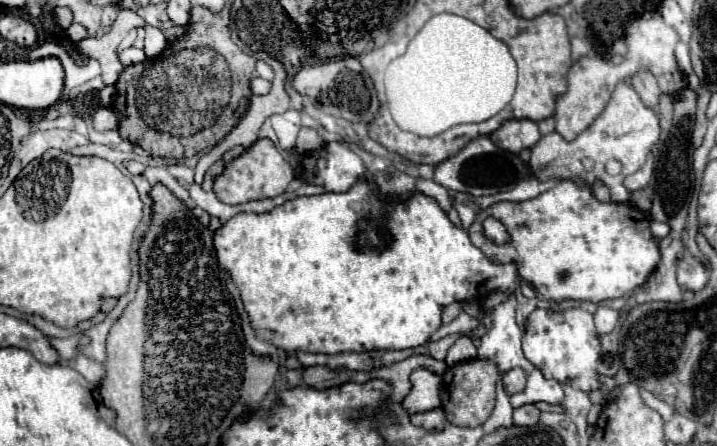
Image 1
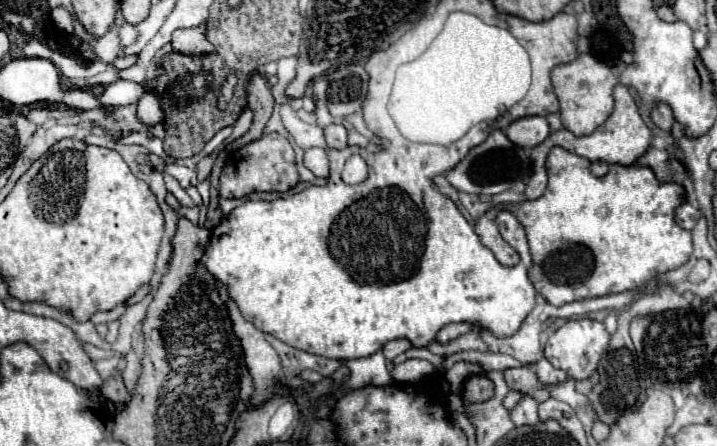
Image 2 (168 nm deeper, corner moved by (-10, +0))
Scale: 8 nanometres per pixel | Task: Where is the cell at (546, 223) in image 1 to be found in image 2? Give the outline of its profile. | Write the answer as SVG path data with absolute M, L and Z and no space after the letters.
M554 148L548 156L548 188L536 200L524 200L518 204L500 204L490 208L482 218L476 220L476 234L482 244L494 252L494 240L498 228L494 224L498 210L510 210L526 230L530 252L532 252L532 274L530 280L536 290L552 304L562 306L566 302L596 298L606 294L620 294L626 290L638 290L650 278L666 274L682 266L692 254L690 232L682 230L674 222L674 210L682 204L684 188L678 184L662 184L656 180L650 168L644 166L610 166L606 178L596 178L590 172L588 160L580 158L562 148Z

